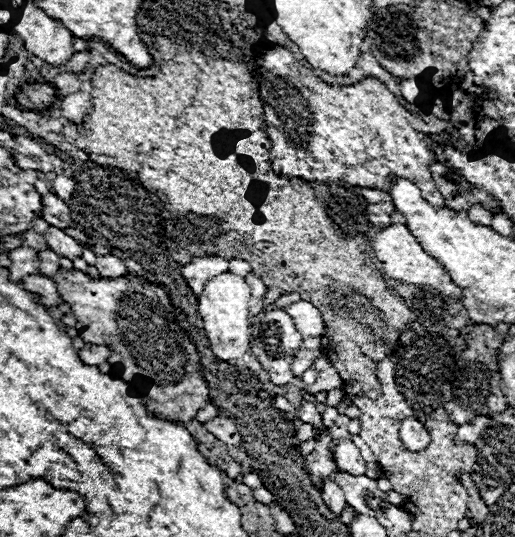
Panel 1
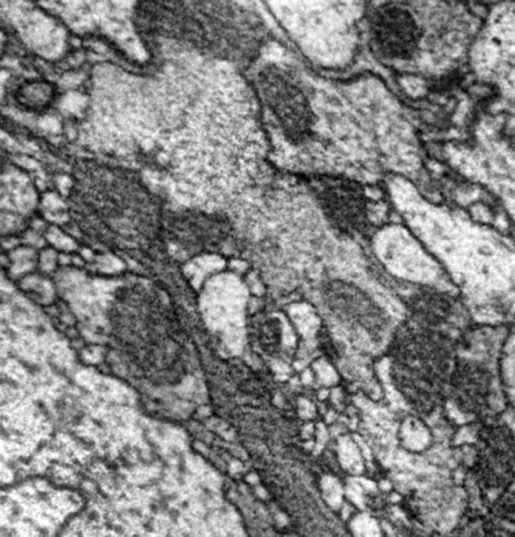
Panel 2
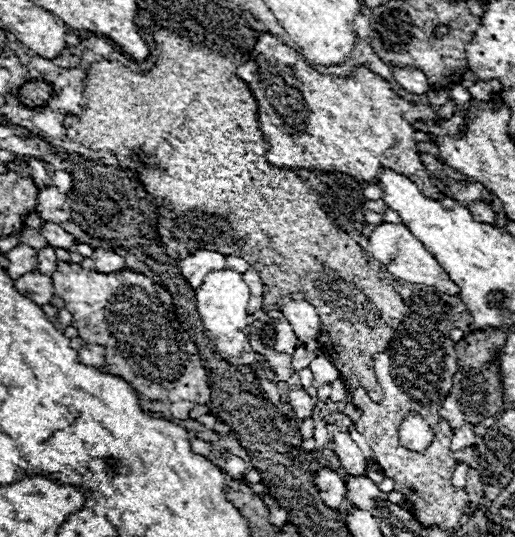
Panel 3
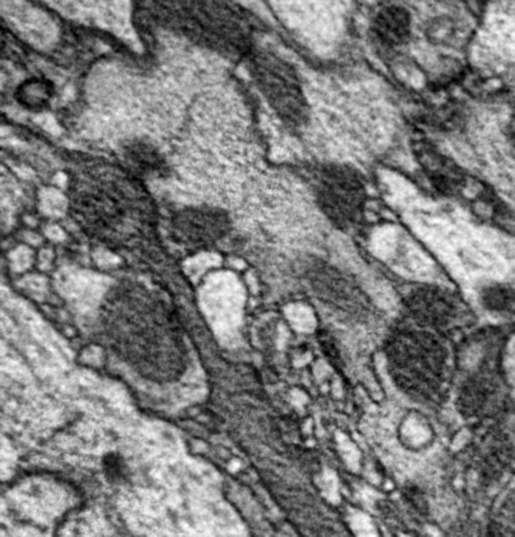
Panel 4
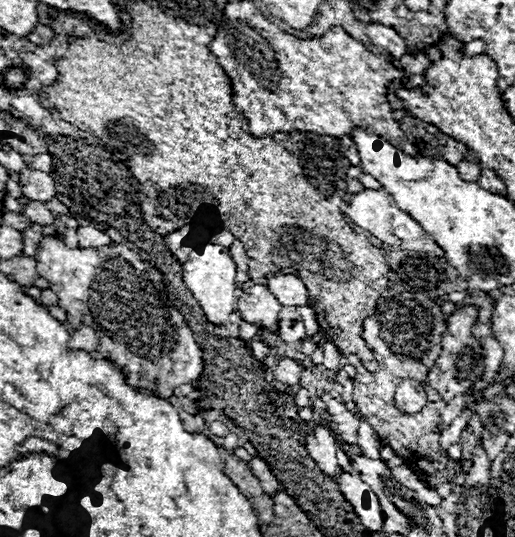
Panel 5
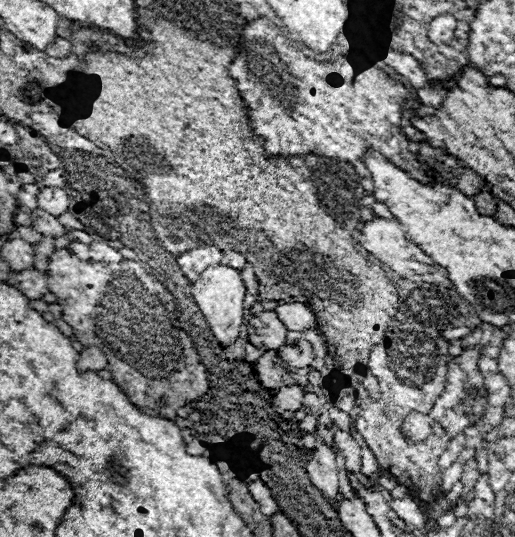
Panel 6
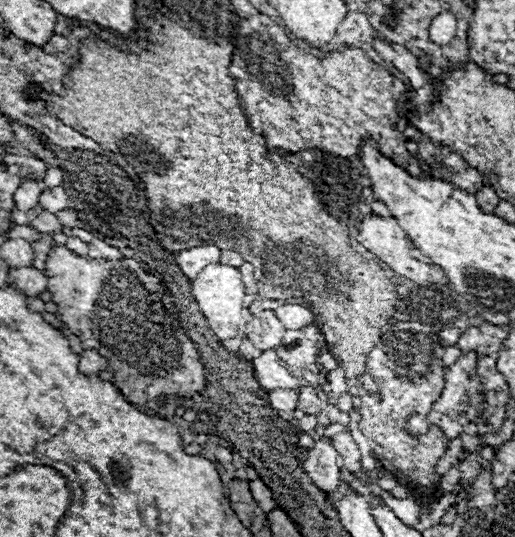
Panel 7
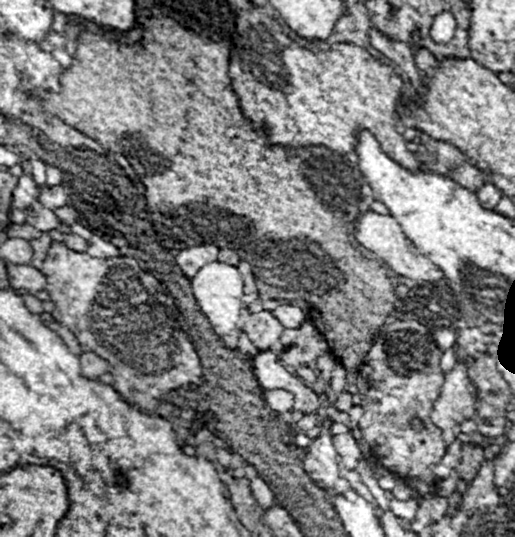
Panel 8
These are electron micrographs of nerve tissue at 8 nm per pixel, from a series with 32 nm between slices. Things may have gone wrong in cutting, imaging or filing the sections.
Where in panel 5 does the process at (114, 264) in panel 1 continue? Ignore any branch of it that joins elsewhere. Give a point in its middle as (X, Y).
(89, 236)

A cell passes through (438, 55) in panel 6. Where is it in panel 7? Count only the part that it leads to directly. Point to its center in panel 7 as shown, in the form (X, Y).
(403, 16)

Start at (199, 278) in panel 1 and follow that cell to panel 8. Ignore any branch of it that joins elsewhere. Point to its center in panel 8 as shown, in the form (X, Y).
(191, 259)

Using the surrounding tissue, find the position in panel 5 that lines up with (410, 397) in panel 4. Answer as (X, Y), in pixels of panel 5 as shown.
(403, 365)

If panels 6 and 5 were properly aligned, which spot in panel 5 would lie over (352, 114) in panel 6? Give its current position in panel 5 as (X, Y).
(333, 85)

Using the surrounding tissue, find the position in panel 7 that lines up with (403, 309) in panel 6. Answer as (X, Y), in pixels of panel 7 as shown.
(403, 309)

